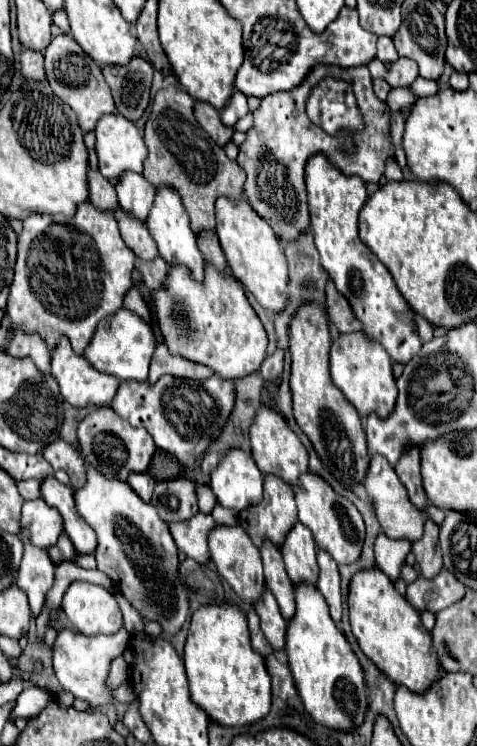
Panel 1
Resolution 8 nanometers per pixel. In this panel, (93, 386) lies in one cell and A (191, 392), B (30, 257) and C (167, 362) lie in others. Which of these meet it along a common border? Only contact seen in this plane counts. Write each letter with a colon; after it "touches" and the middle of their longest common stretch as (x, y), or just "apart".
A: touches (115, 393)
B: touches (68, 343)
C: apart

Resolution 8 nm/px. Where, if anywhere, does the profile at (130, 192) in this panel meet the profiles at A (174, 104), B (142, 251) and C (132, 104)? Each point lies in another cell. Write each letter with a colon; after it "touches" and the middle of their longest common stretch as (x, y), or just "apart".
A: touches (149, 181)
B: touches (130, 215)
C: apart

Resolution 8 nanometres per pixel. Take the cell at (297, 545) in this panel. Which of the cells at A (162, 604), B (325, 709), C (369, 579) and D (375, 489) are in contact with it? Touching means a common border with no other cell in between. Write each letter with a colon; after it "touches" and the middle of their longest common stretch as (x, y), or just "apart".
A: apart
B: touches (306, 583)
C: apart
D: apart

